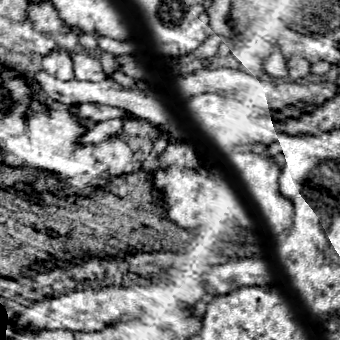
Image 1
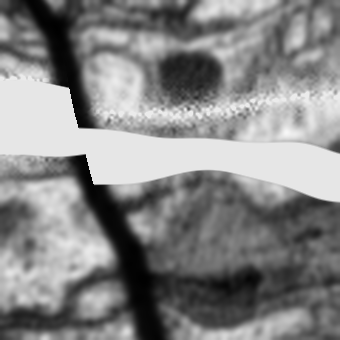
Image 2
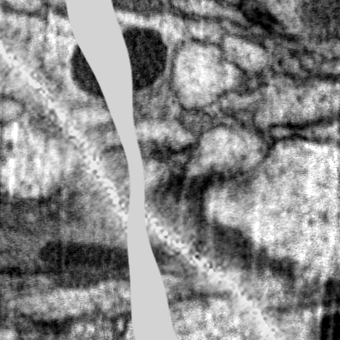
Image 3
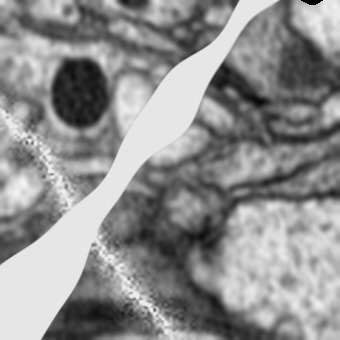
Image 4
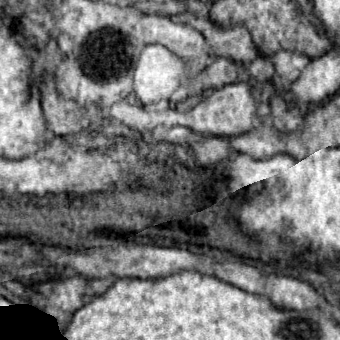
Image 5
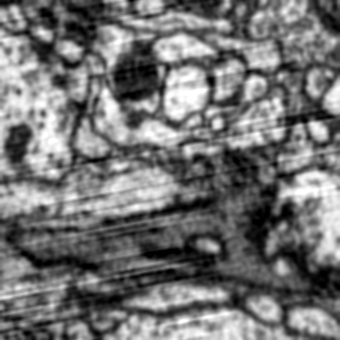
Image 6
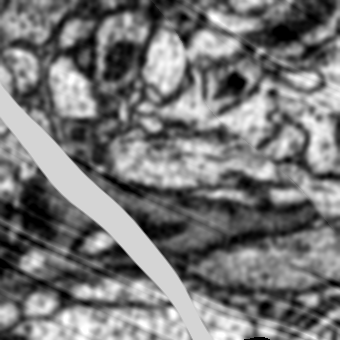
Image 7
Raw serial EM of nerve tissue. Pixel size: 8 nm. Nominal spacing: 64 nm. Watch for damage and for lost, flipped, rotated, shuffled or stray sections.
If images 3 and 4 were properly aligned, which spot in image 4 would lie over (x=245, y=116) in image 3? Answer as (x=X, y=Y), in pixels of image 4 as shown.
(x=211, y=180)

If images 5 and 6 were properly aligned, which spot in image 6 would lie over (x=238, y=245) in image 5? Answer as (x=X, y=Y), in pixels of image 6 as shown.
(x=248, y=273)

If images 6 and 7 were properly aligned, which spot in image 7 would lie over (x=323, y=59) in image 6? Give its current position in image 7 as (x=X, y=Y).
(x=10, y=38)

